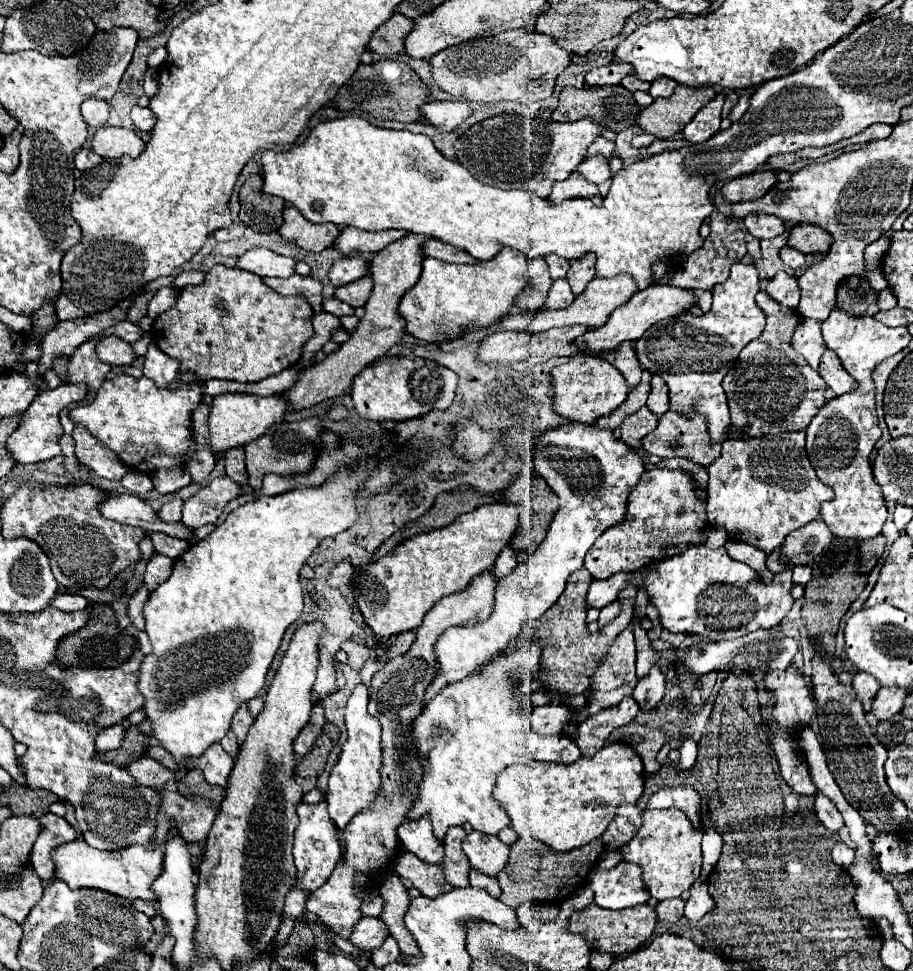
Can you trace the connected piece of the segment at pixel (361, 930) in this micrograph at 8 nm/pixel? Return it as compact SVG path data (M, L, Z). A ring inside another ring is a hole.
M364 916L364 918L356 924L350 942L352 942L354 946L362 948L362 950L372 952L372 950L380 948L382 942L384 942L388 936L390 936L388 926L386 926L380 918L366 918L366 916Z

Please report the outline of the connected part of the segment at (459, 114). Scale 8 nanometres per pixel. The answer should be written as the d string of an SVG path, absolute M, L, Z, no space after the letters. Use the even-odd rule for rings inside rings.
M428 102L422 108L422 114L426 122L440 128L442 132L456 130L470 114L472 108L466 102Z

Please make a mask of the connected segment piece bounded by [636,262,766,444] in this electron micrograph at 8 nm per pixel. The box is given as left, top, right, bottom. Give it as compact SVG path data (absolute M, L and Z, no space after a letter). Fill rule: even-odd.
M736 262L732 266L732 274L726 282L716 284L714 288L714 302L712 302L712 310L700 318L692 316L692 314L682 314L682 316L674 316L662 322L656 322L656 326L648 328L644 332L644 336L636 342L636 354L638 360L642 364L642 368L646 368L648 372L658 374L660 378L666 380L668 388L670 388L670 410L674 408L674 412L702 412L708 418L708 432L712 442L720 442L724 438L724 432L728 428L730 422L730 410L728 410L728 402L726 402L726 394L722 390L722 380L728 374L728 370L732 368L732 364L736 362L740 350L756 340L766 326L766 316L764 312L756 306L754 296L758 294L760 286L758 286L758 270L752 264L742 264Z

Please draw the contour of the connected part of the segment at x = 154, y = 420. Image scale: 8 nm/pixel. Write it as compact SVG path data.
M118 374L102 384L92 404L76 406L70 412L70 418L84 424L94 438L114 450L118 458L132 470L148 474L158 468L184 466L186 456L190 456L194 450L190 418L192 410L196 410L202 400L202 380L192 374L180 374L180 380L190 386L170 392L156 388L148 378L136 380L132 376Z

